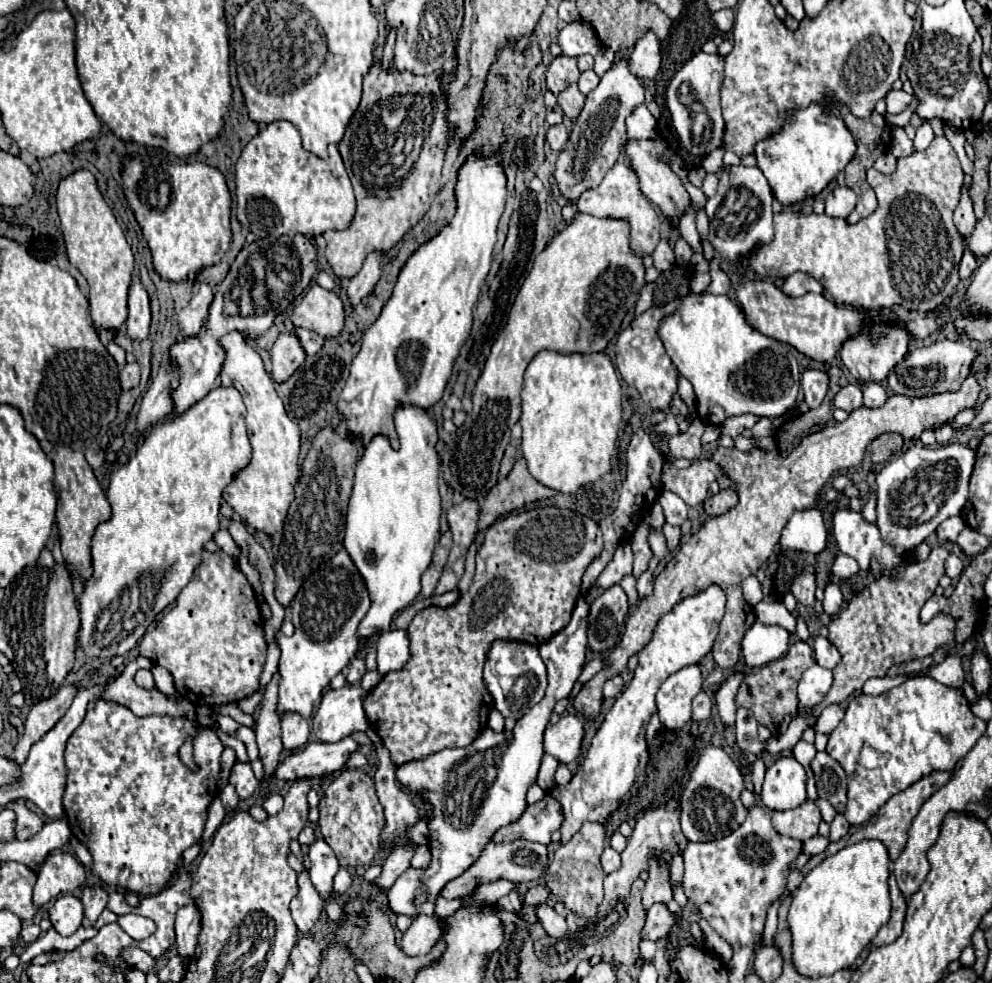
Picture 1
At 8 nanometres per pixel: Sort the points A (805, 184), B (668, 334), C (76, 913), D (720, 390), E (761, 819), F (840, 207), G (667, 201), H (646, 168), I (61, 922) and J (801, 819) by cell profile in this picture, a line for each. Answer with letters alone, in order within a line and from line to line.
A
B D
C I
E
F
G H
J

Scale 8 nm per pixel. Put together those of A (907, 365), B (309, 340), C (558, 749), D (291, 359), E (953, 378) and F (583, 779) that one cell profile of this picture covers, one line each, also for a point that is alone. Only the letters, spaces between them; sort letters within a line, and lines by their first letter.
A E
B
C
D
F

